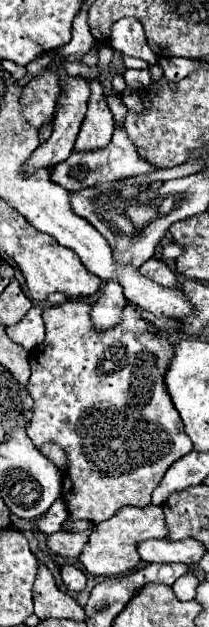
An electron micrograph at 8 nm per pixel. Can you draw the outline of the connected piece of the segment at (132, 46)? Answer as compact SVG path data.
M122 18L114 24L110 46L124 56L136 56L146 60L148 64L156 64L158 56L148 48L142 24L134 18Z

